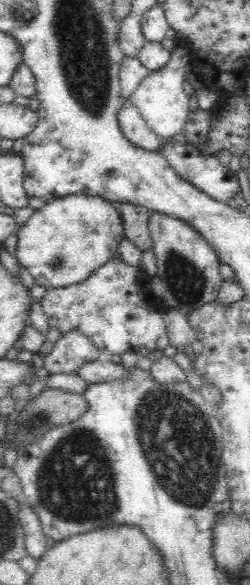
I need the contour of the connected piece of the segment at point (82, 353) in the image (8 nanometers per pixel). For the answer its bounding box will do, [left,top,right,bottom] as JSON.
[44,331,103,374]

